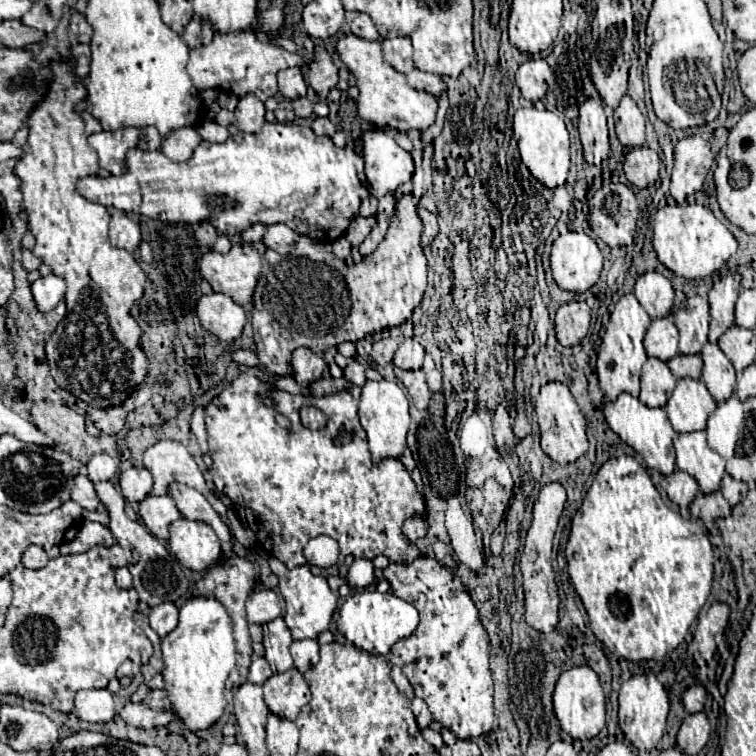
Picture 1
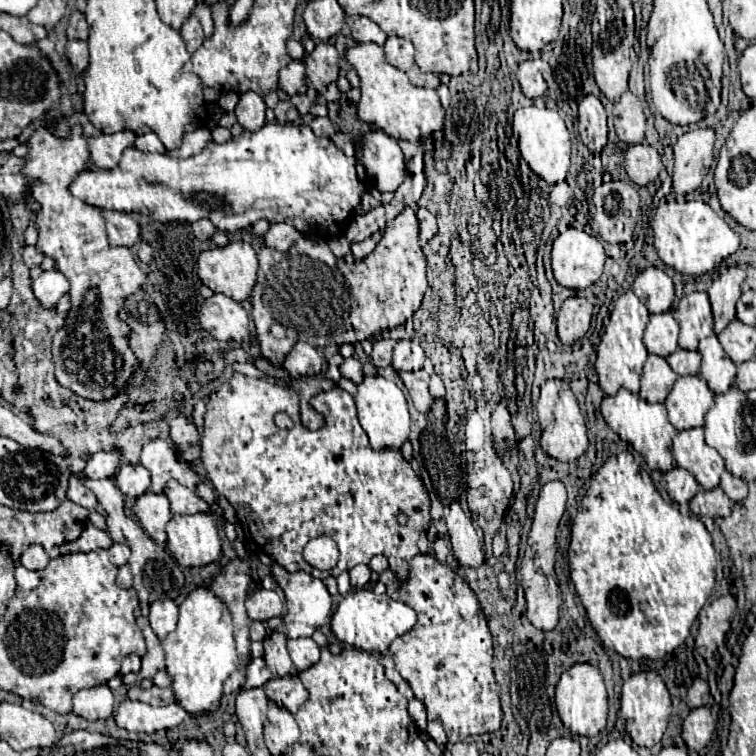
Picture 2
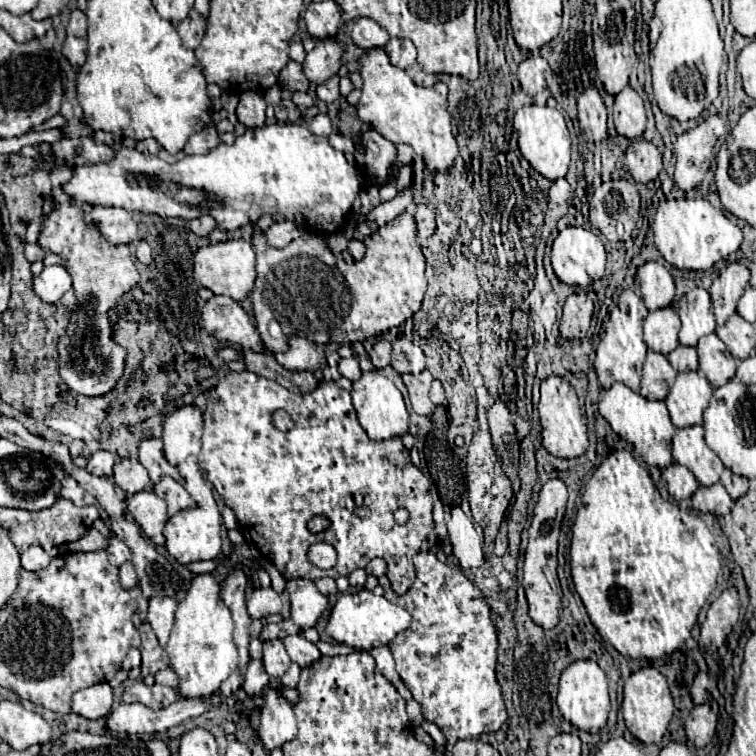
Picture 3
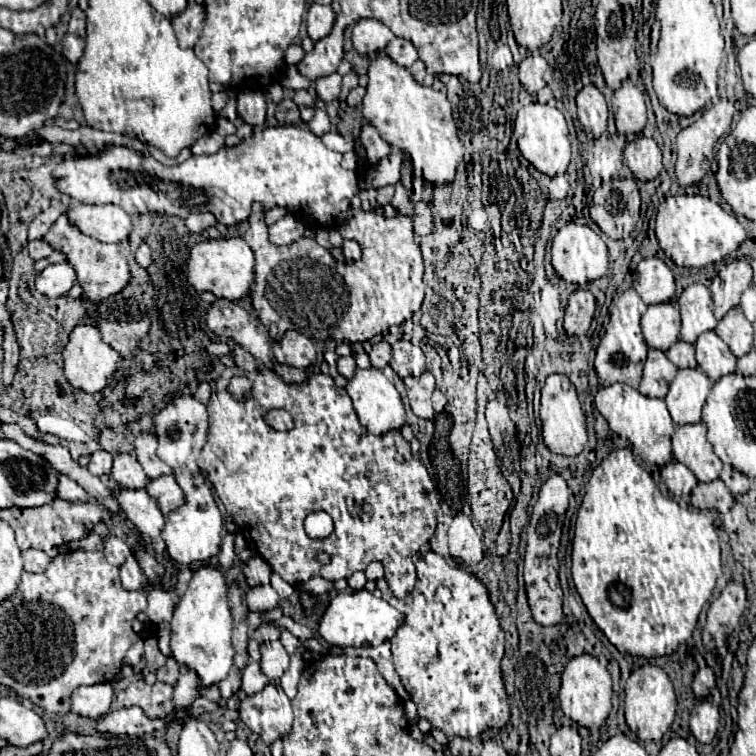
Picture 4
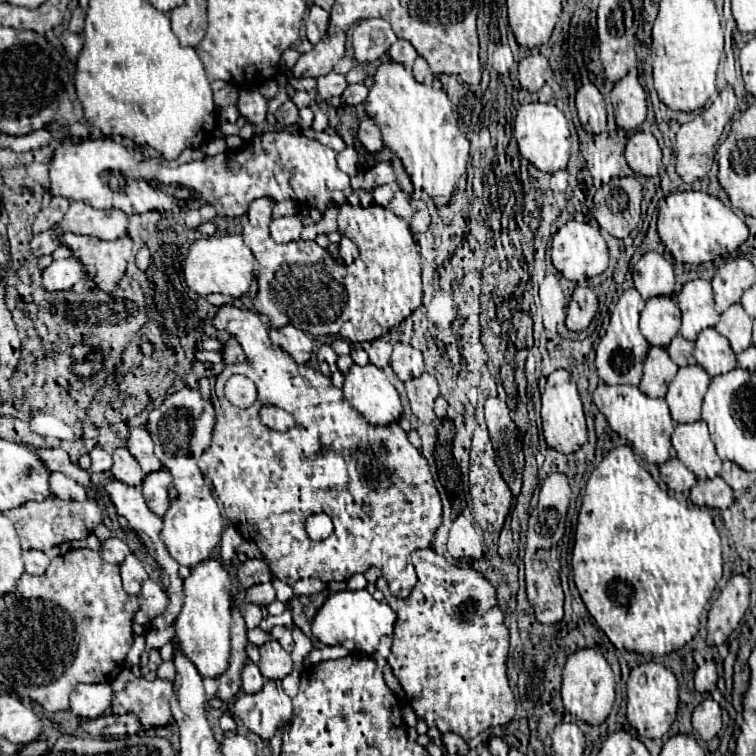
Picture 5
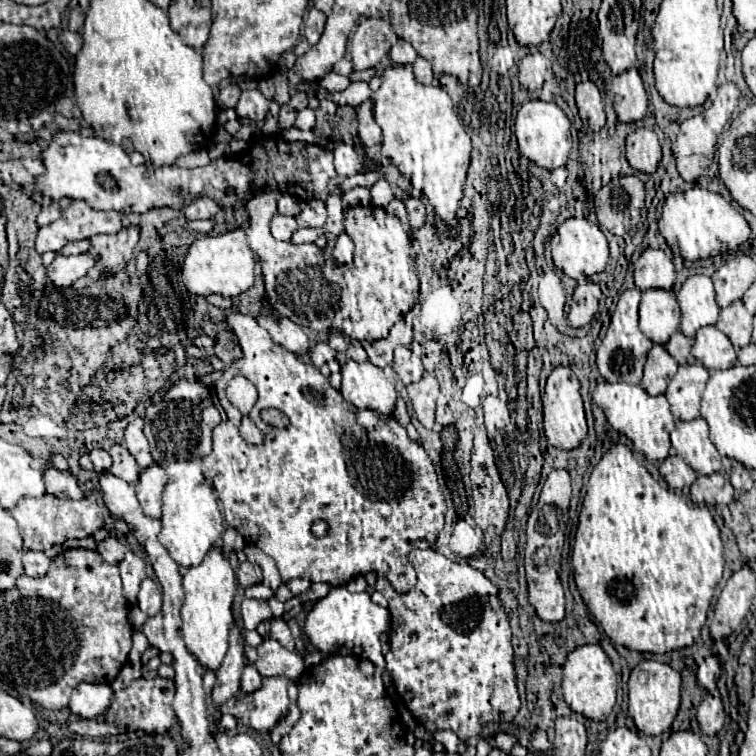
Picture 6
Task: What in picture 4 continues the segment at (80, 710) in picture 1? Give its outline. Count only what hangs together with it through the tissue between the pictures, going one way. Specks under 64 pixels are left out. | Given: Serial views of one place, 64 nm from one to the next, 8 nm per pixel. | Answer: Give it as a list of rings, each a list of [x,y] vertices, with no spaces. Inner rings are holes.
[[[94,684],[94,686],[78,686],[72,692],[72,712],[86,718],[100,718],[108,714],[112,704],[112,684]]]

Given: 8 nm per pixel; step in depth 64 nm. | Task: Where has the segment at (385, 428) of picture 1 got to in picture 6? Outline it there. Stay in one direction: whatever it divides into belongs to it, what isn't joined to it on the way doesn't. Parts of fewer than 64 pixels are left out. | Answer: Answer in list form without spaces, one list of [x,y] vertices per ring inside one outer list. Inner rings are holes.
[[[348,360],[342,364],[342,388],[344,400],[352,402],[356,408],[370,408],[382,414],[392,414],[396,402],[396,388],[384,376],[384,372],[366,362]]]

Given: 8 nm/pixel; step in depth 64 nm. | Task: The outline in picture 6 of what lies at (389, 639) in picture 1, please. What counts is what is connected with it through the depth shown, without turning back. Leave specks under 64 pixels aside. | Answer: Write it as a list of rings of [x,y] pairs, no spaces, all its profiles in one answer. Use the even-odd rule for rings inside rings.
[[[344,586],[342,588],[332,588],[330,594],[322,600],[318,600],[312,610],[306,614],[304,622],[304,634],[308,642],[322,654],[330,654],[336,648],[348,648],[352,650],[354,646],[362,646],[364,638],[380,638],[382,632],[388,630],[390,614],[386,608],[376,606],[370,600],[368,592],[362,594],[352,594]]]

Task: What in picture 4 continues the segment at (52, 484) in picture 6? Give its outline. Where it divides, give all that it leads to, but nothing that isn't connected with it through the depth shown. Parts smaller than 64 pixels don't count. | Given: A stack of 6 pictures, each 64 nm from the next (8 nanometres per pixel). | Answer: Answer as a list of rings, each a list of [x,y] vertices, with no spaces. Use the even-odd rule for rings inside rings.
[[[64,474],[58,476],[56,494],[58,494],[58,498],[70,500],[70,502],[88,502],[90,500],[90,496],[86,494],[86,490],[82,486],[78,486],[74,480],[70,480],[68,476],[64,476]]]

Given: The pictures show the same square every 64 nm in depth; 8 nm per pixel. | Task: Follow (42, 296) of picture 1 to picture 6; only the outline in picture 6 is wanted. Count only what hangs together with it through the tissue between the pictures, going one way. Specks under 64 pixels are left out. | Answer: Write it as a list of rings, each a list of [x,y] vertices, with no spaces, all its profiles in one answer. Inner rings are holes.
[[[78,254],[78,256],[56,256],[56,260],[48,266],[48,278],[54,286],[68,288],[78,278],[86,276],[88,270],[98,262],[92,254]]]

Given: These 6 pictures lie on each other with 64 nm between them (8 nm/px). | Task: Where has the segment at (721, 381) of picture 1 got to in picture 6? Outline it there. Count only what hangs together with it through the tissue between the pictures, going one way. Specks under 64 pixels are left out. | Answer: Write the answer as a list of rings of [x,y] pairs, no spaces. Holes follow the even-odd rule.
[[[704,326],[696,332],[692,356],[708,370],[724,370],[736,364],[736,350],[730,338],[716,326]]]

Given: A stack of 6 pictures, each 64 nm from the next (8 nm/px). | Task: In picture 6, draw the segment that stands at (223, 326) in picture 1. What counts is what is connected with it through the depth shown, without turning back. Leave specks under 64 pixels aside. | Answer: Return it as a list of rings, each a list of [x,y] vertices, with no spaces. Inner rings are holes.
[[[236,312],[228,316],[228,322],[242,346],[242,358],[226,368],[224,376],[214,384],[228,420],[214,430],[214,448],[202,460],[202,472],[206,478],[212,480],[218,492],[228,526],[238,530],[247,542],[256,544],[260,550],[272,556],[284,582],[288,582],[290,578],[304,578],[340,586],[350,582],[354,576],[376,572],[378,576],[388,578],[392,586],[398,588],[398,592],[408,592],[416,584],[416,572],[412,564],[408,564],[410,550],[434,548],[436,538],[444,528],[446,500],[428,452],[418,442],[410,440],[406,428],[400,426],[392,416],[378,416],[378,412],[358,408],[352,408],[358,420],[358,448],[354,448],[356,434],[348,438],[348,430],[352,428],[344,428],[346,434],[338,440],[334,424],[342,420],[342,412],[346,412],[346,408],[350,408],[352,404],[346,402],[342,394],[330,386],[328,378],[322,376],[316,366],[274,344],[270,334],[256,322],[256,318]],[[234,374],[242,374],[258,390],[258,400],[250,410],[250,418],[266,432],[266,442],[262,446],[246,446],[246,442],[242,442],[242,438],[238,436],[242,414],[228,400],[224,390]],[[264,408],[280,410],[288,416],[290,424],[286,428],[266,424],[260,418],[260,412]],[[316,520],[324,520],[328,524],[326,536],[316,538],[312,534],[310,526]]]

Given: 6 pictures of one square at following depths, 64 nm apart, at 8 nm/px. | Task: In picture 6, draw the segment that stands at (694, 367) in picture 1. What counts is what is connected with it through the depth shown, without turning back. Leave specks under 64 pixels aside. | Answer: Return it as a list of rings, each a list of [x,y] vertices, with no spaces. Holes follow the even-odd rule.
[[[678,330],[678,332],[674,332],[674,336],[670,336],[670,340],[664,346],[678,364],[686,364],[692,344],[694,344],[694,338],[688,338]]]

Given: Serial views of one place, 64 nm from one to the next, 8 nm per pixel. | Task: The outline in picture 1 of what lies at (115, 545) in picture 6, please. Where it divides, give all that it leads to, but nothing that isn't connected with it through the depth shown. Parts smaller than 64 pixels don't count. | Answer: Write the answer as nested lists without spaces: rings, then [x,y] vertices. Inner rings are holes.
[[[112,546],[110,548],[110,562],[114,568],[120,568],[120,566],[128,566],[130,562],[130,550],[122,548],[122,546]]]

